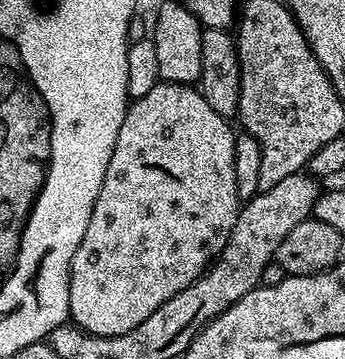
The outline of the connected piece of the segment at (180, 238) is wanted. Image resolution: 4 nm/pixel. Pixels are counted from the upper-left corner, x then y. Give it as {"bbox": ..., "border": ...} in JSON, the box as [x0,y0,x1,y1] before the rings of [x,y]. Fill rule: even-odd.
{"bbox":[68,81,242,336],"border":[[[159,81],[154,88],[150,88],[150,92],[146,92],[146,96],[135,99],[129,105],[122,120],[122,128],[118,128],[118,140],[114,144],[110,164],[106,164],[106,176],[102,180],[98,200],[94,200],[94,212],[90,212],[90,224],[86,224],[82,244],[78,244],[78,252],[74,252],[68,277],[68,312],[71,321],[81,330],[98,336],[122,336],[122,332],[138,328],[138,324],[142,324],[142,320],[146,320],[146,316],[150,316],[154,308],[166,304],[166,300],[182,292],[182,288],[194,284],[194,280],[198,280],[198,276],[211,266],[213,258],[222,252],[242,205],[242,199],[238,196],[238,184],[234,184],[236,134],[228,126],[231,126],[229,119],[218,116],[218,112],[214,112],[214,108],[206,104],[206,100],[195,85],[183,86],[177,82]]]}

